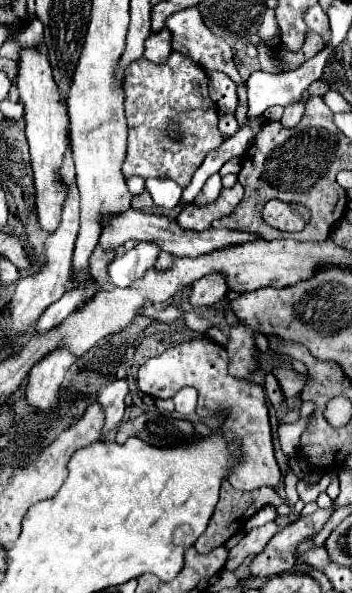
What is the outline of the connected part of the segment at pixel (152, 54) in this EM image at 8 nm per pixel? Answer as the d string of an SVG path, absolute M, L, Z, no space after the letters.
M165 28L147 38L143 58L155 64L161 64L163 60L169 58L169 54L171 54L171 34Z

